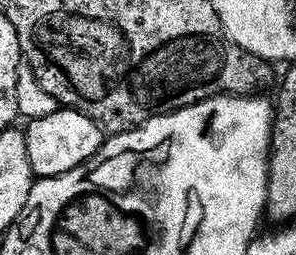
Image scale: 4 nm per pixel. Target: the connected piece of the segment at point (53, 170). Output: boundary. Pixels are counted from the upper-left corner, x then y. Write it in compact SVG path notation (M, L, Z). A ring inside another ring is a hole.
M59 108L51 116L28 119L23 133L27 144L27 160L37 178L50 178L85 162L100 148L103 141L101 125L82 110Z

